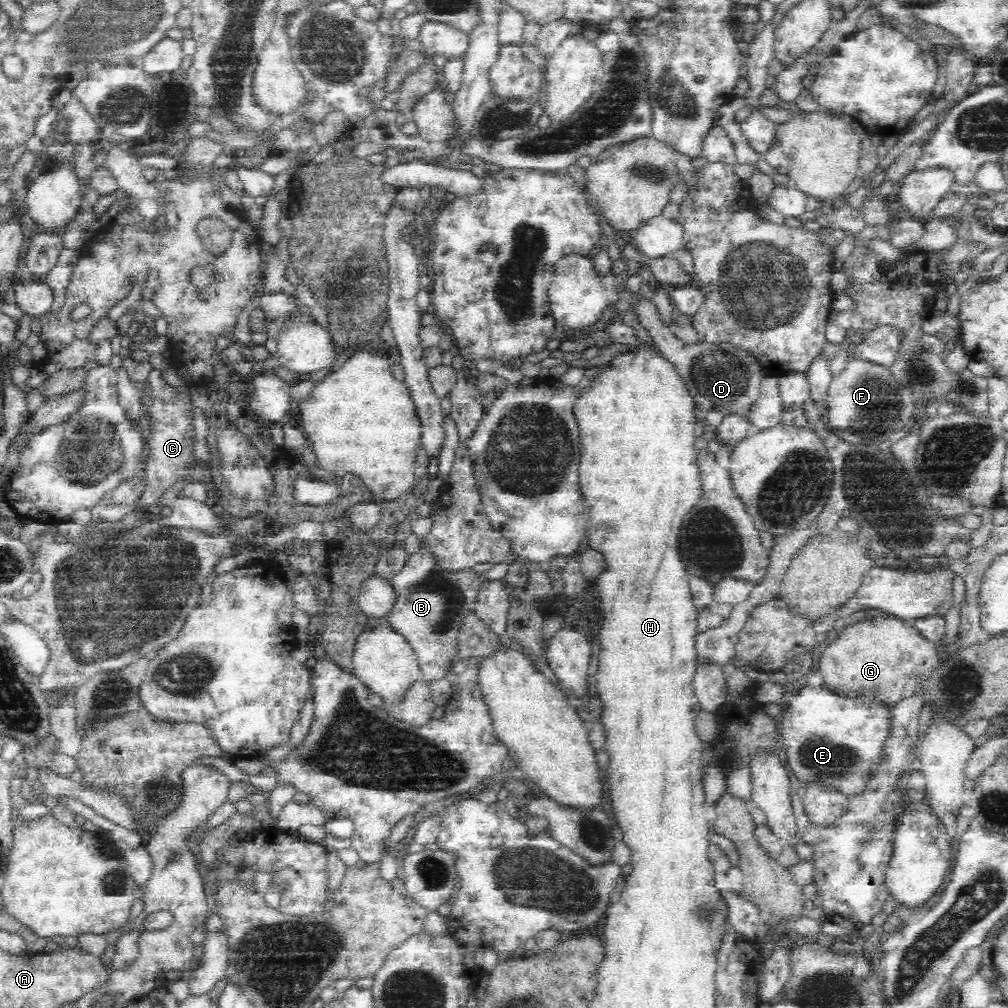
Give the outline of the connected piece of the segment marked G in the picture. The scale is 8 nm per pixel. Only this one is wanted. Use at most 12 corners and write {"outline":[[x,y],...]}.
{"outline":[[911,622],[842,624],[821,653],[838,698],[891,708],[939,662]]}

